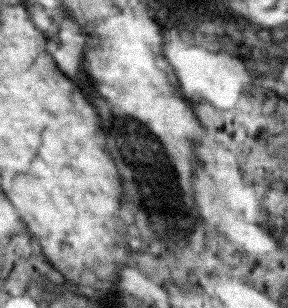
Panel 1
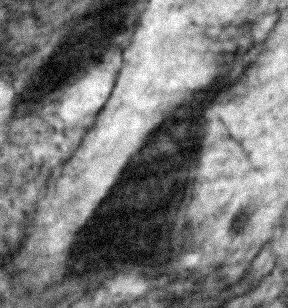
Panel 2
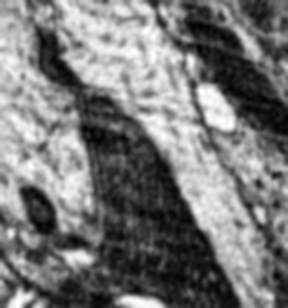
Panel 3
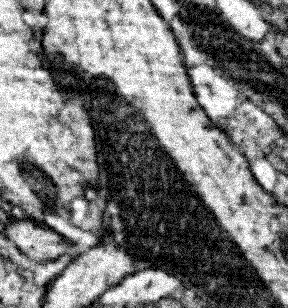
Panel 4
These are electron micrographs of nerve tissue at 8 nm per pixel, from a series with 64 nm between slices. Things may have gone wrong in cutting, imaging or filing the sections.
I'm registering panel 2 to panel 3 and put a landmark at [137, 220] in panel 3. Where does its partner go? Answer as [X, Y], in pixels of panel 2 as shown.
[151, 215]

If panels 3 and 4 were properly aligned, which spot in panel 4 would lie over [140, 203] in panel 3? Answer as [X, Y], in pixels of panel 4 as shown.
[146, 176]

